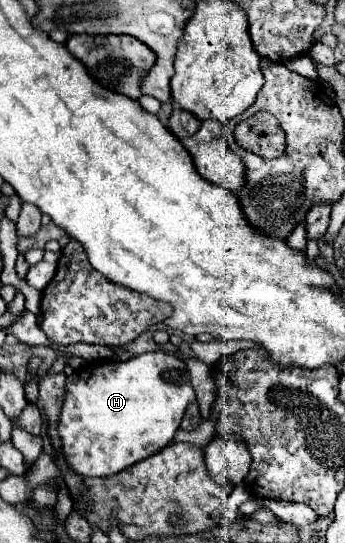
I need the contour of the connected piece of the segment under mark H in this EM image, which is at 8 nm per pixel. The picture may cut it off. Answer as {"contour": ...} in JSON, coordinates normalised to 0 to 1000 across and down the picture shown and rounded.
{"contour":[[[423,648],[365,667],[313,663],[255,670],[191,696],[168,773],[180,840],[191,843],[197,858],[238,880],[342,873],[487,821],[522,788],[522,773],[557,737],[568,737],[568,726],[551,707],[539,670],[499,652]]]}

